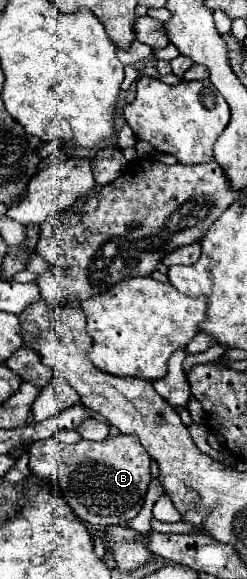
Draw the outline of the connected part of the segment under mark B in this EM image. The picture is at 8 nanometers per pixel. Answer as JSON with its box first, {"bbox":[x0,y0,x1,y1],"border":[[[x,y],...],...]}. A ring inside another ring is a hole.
{"bbox":[28,435,152,525],"border":[[[136,435],[106,437],[104,441],[80,441],[76,445],[64,445],[56,437],[50,437],[46,441],[36,441],[30,447],[28,467],[30,467],[30,473],[38,477],[40,481],[48,481],[56,485],[62,491],[62,497],[66,499],[66,503],[74,509],[74,513],[82,521],[92,523],[92,525],[118,525],[118,523],[126,523],[134,519],[136,513],[142,509],[144,495],[152,479],[150,455]]]}

